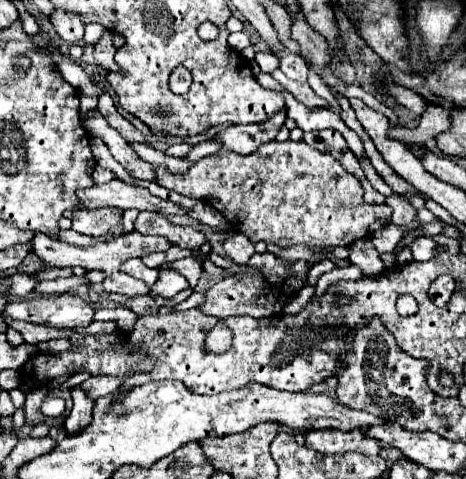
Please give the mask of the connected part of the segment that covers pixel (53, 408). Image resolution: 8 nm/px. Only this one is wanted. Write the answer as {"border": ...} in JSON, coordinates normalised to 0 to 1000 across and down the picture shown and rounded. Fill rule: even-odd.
{"border":[[[103,827],[103,831],[94,831],[94,839],[90,839],[90,860],[94,860],[99,868],[129,868],[137,856],[142,856],[137,831]]]}

